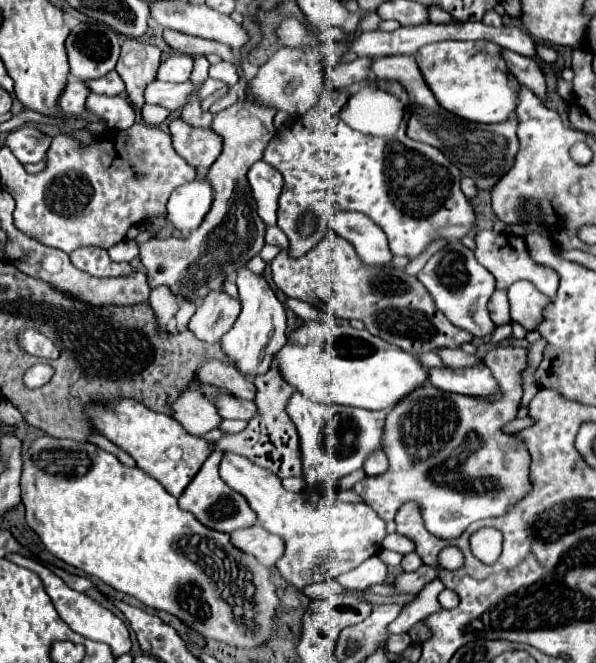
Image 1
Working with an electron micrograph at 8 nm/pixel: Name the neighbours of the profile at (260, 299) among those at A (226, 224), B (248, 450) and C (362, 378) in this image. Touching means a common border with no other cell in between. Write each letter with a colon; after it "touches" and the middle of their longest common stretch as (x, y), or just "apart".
A: touches (238, 270)
B: touches (263, 374)
C: touches (278, 350)

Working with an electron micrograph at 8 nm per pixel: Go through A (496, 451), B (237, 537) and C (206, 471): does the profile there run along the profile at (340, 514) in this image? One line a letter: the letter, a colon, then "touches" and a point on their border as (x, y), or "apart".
A: touches (375, 511)
B: touches (277, 536)
C: touches (234, 490)

